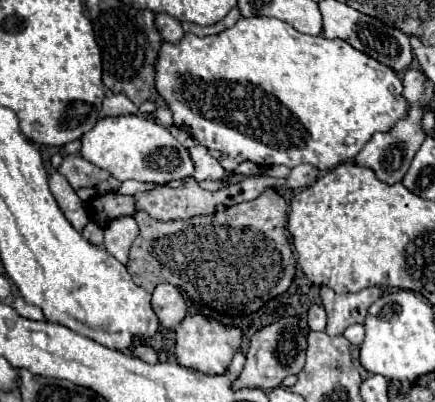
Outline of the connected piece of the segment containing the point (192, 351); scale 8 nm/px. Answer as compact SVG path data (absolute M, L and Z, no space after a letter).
M189 314L175 328L175 358L181 366L203 374L225 374L235 350L241 346L243 330L235 326L223 326L211 316Z

